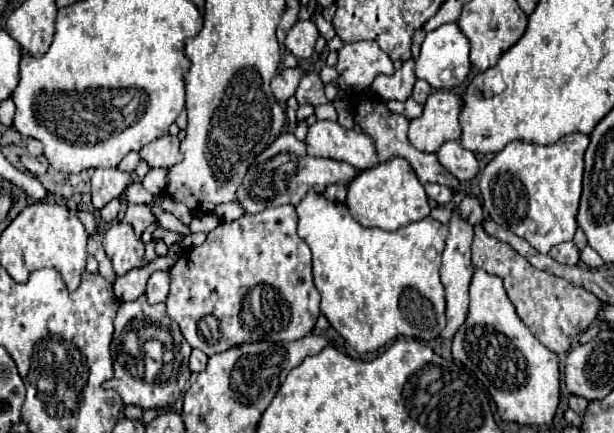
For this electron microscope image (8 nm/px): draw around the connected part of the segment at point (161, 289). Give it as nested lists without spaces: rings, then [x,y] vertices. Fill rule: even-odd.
[[[153,272],[149,276],[149,282],[147,282],[147,302],[149,304],[159,304],[159,302],[165,302],[169,294],[169,278],[167,278],[167,272]]]

